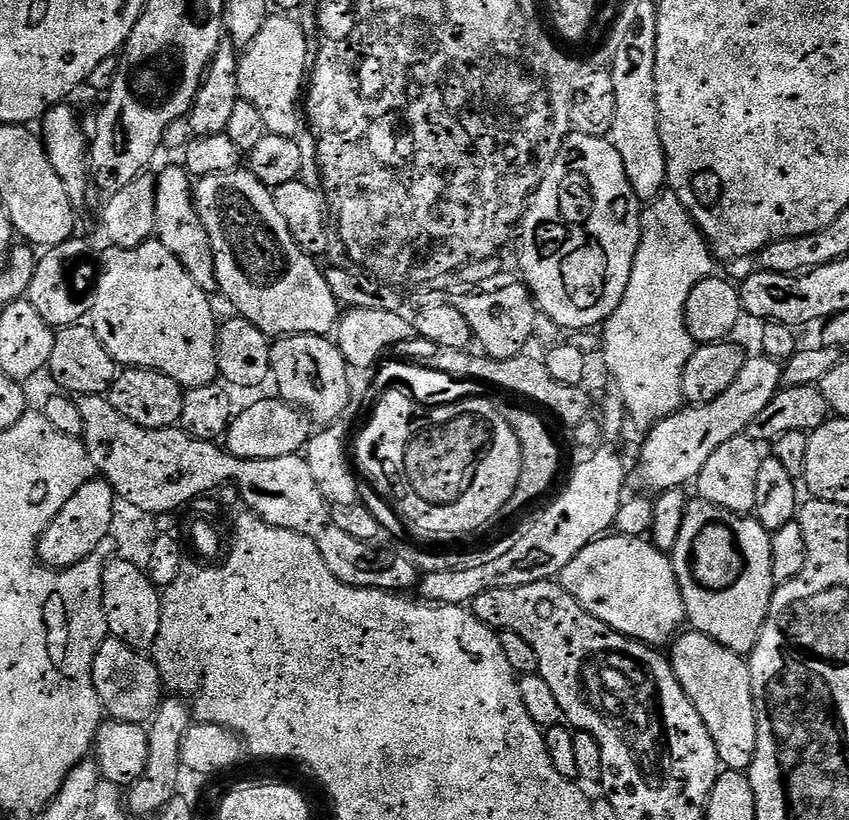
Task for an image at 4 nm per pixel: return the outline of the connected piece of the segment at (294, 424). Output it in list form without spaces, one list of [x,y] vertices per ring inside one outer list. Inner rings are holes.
[[[256,400],[249,408],[235,413],[226,433],[226,451],[239,460],[286,458],[305,451],[309,438],[314,434],[314,424],[307,412],[287,404],[285,400]]]

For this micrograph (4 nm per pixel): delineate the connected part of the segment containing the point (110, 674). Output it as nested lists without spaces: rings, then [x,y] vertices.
[[[111,638],[104,640],[98,654],[94,654],[94,690],[98,690],[101,709],[111,719],[147,725],[160,709],[166,696],[164,680],[160,676],[159,663],[148,656],[151,655]]]

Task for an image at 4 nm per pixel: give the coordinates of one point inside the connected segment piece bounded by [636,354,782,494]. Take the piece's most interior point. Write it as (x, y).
(675, 450)

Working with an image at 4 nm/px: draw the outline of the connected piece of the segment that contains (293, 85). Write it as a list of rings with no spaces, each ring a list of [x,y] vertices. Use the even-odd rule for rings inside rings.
[[[288,14],[269,15],[258,38],[254,38],[252,45],[243,49],[238,70],[240,98],[260,111],[262,122],[266,122],[269,132],[279,136],[294,136],[298,130],[302,122],[302,93],[306,88],[309,68],[307,38],[298,20]]]

